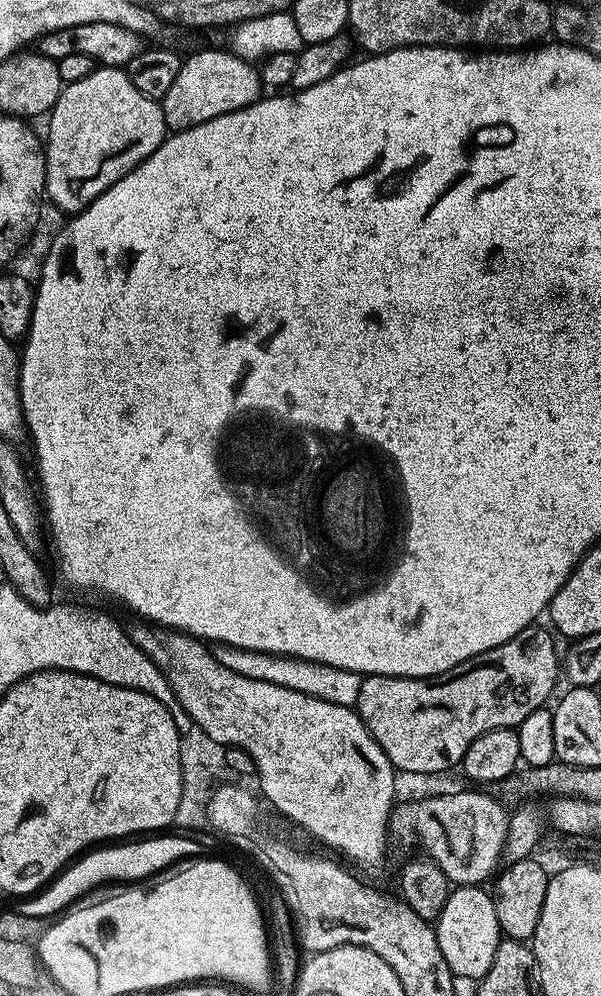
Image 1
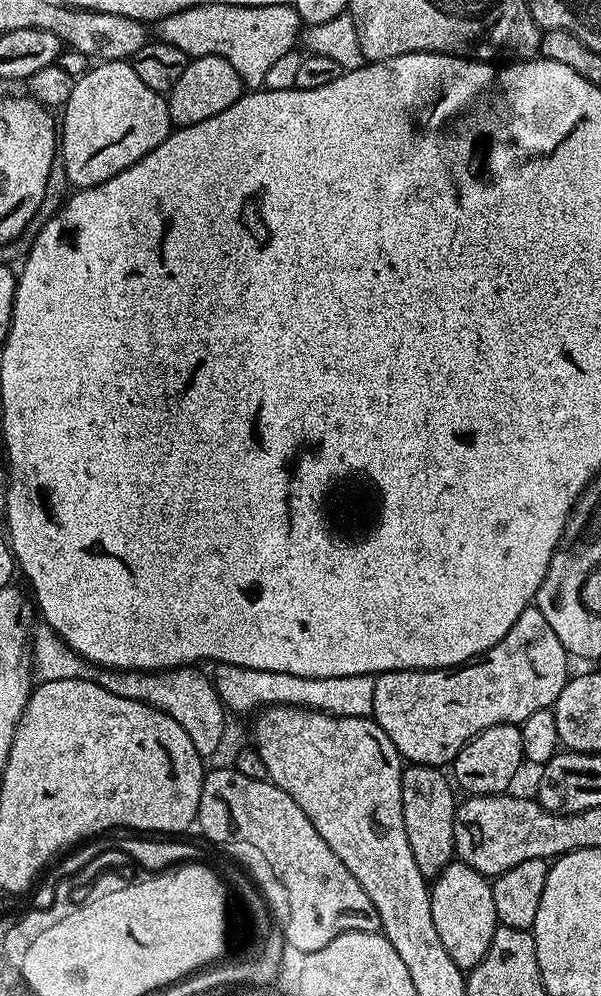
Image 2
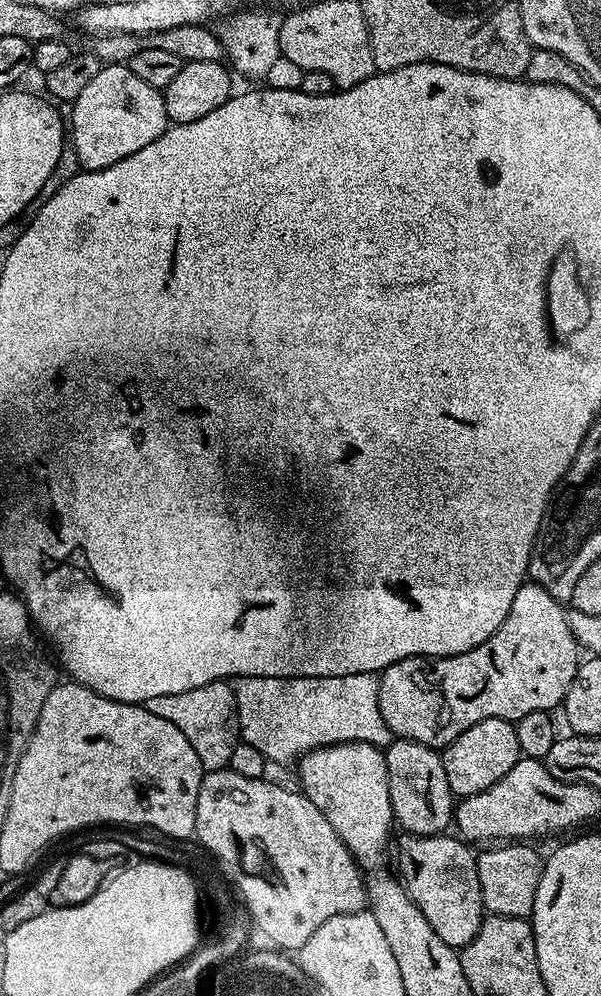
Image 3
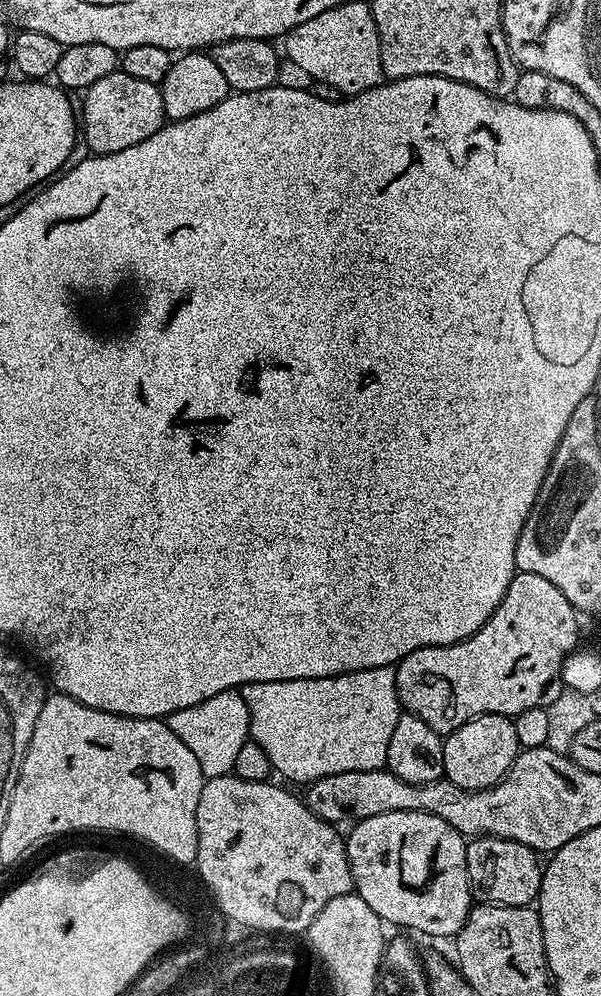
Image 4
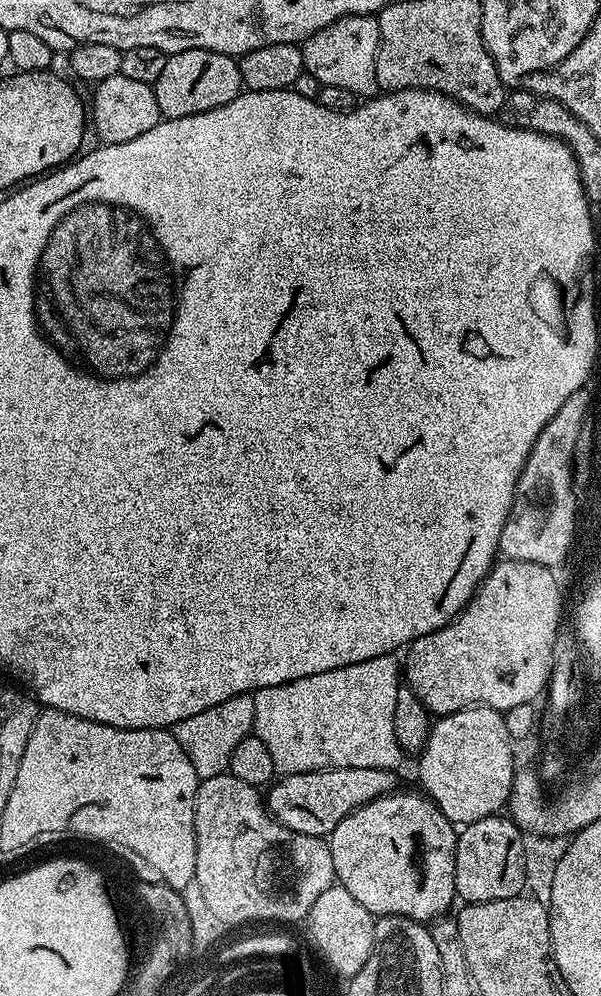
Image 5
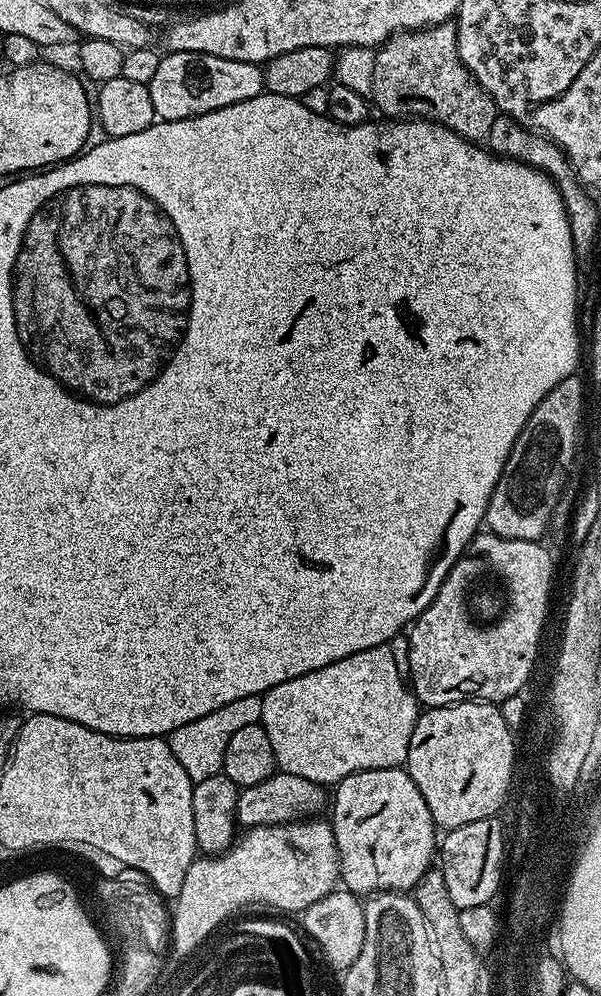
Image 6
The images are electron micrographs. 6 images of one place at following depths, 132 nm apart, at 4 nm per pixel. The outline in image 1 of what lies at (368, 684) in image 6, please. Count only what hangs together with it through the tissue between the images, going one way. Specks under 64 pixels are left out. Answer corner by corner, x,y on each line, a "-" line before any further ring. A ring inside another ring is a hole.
227,644
215,645
214,655
226,670
234,670
234,674
246,674
246,678
258,678
262,682
274,682
274,686
286,686
286,690
298,690
302,694
310,694
314,698
322,698
322,702
334,702
338,706
352,708
358,702
358,694
362,690
364,676
354,670
342,670
338,666
330,666
322,662
299,660
293,656
272,656
269,652
247,652
244,648
230,648

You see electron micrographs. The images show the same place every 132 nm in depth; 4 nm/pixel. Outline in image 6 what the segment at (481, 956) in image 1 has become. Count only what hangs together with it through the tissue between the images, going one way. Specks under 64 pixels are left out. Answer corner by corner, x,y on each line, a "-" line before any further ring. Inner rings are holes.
403,767
398,768
379,768
378,770
362,770
342,778
339,784
335,785
334,791
330,796
330,823
334,840
338,846
338,856
340,858
340,880
347,891
357,894
375,894
385,890
412,890
415,889
420,879
426,875
428,869
433,867
434,861
438,856
438,829
430,814
430,806
426,806
426,798
422,798
422,790
414,786
414,778

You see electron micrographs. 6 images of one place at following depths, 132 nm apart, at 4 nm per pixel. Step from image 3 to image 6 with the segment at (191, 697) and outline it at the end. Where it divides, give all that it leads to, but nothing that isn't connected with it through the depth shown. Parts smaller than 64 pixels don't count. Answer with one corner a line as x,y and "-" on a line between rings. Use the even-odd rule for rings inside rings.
261,697
234,698
234,702
229,702
226,706
218,706
218,710
210,710
210,714
202,714
202,718
186,722
186,726
178,726
178,730
169,732
166,739
170,750
174,750
174,758
178,758
182,770
186,770
192,783
197,784
223,773
226,745
230,743
230,737
246,726
259,724
261,718

